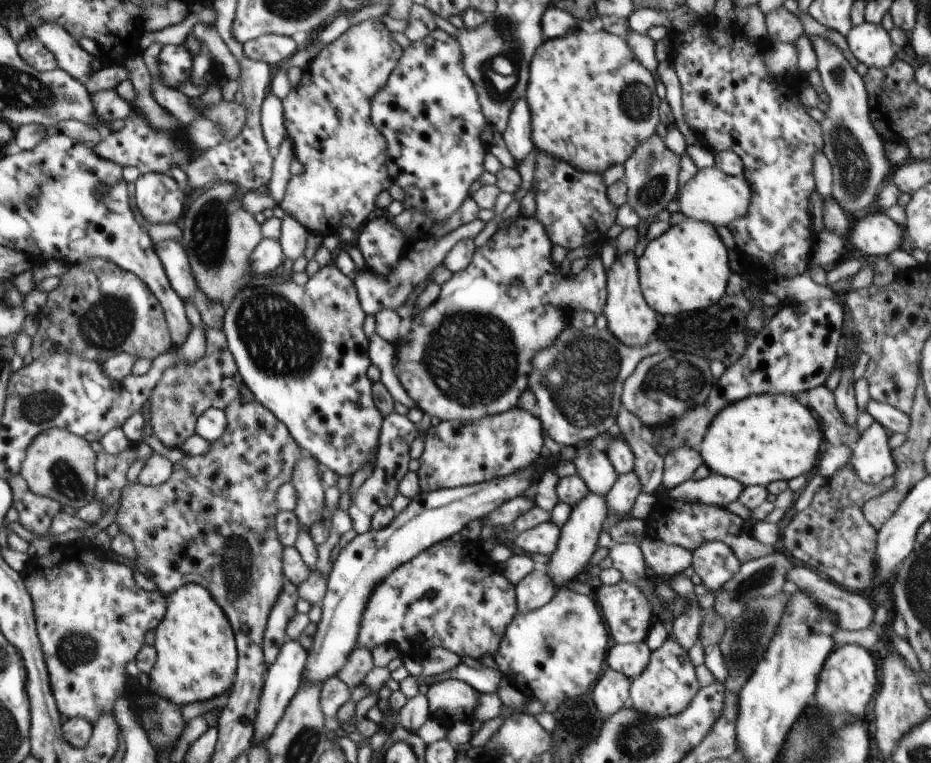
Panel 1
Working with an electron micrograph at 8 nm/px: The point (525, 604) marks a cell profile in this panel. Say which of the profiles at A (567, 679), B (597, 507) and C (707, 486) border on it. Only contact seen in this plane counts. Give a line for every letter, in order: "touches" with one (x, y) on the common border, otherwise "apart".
A: touches (539, 607)
B: touches (550, 578)
C: apart

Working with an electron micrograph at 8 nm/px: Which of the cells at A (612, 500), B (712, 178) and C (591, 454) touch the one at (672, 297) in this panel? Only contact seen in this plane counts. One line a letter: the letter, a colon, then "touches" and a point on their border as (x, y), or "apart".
A: apart
B: touches (702, 220)
C: apart

